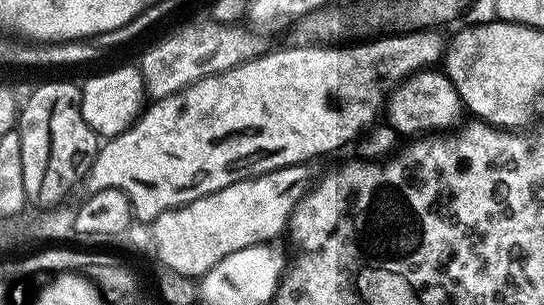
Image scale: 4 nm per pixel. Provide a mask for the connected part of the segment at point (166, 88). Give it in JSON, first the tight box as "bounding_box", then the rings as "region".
{"bounding_box":[138,19,266,99],"region":[[[205,19],[192,21],[181,29],[173,31],[169,37],[156,41],[138,60],[138,68],[147,96],[159,99],[177,93],[180,89],[192,85],[198,79],[233,69],[244,61],[253,61],[265,52],[266,45],[256,33],[243,29],[243,24],[227,25],[221,21]]]}

